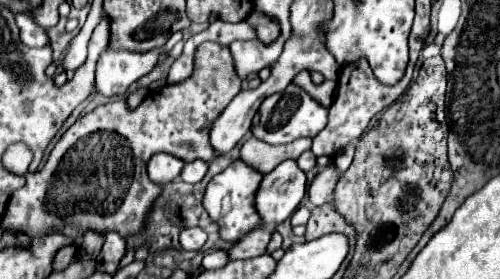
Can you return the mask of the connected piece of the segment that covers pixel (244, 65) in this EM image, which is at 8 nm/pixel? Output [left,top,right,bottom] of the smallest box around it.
[230,39,256,79]

